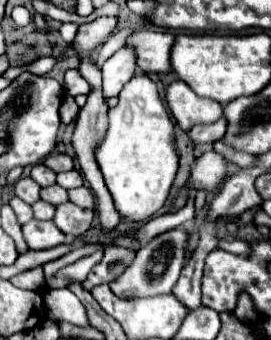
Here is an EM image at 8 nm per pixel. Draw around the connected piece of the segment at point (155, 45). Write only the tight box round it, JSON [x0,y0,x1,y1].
[127,29,175,75]

